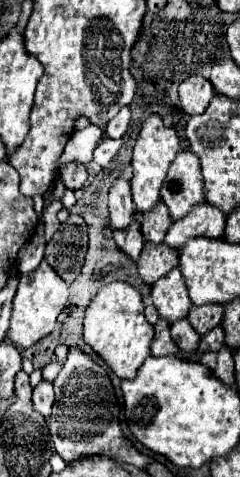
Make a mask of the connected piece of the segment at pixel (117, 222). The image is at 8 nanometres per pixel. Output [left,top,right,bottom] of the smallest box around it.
[108,178,134,230]

